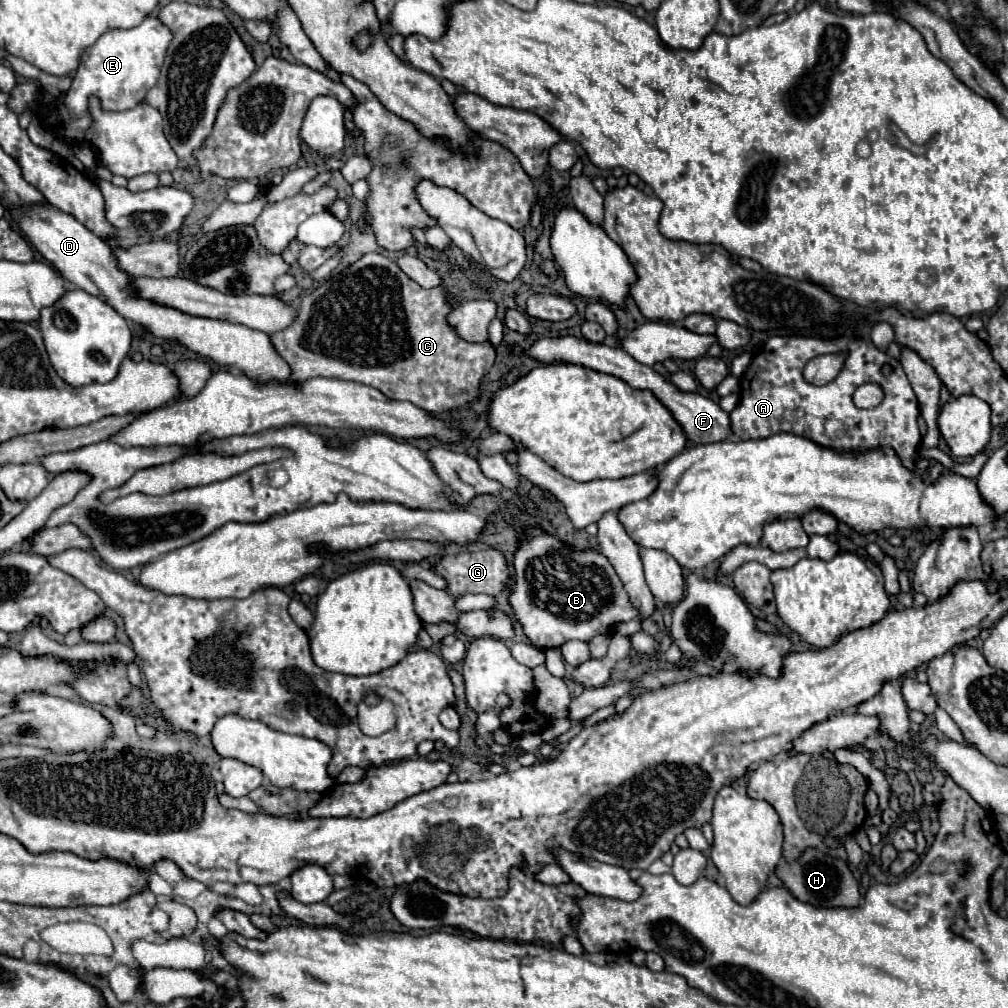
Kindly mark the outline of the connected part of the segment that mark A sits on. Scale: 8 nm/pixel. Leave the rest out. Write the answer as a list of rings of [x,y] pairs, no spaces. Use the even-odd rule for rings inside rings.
[[[771,337],[763,351],[749,365],[749,373],[745,371],[739,379],[739,403],[735,413],[731,411],[731,433],[739,439],[763,439],[773,433],[789,431],[801,437],[807,437],[823,447],[833,447],[837,451],[849,449],[873,449],[877,445],[889,445],[895,449],[905,467],[913,469],[913,457],[921,447],[921,433],[917,427],[919,403],[907,381],[901,363],[887,353],[879,351],[871,341],[863,339],[813,339],[813,337]],[[823,353],[845,353],[845,363],[839,375],[827,385],[815,387],[803,379],[803,367],[809,359],[819,357]],[[891,365],[891,373],[883,375],[881,369]],[[875,381],[883,387],[885,399],[875,409],[859,409],[853,403],[853,391],[863,385]],[[837,419],[845,425],[845,431],[839,433],[837,439],[829,439],[825,435],[825,421]]]

